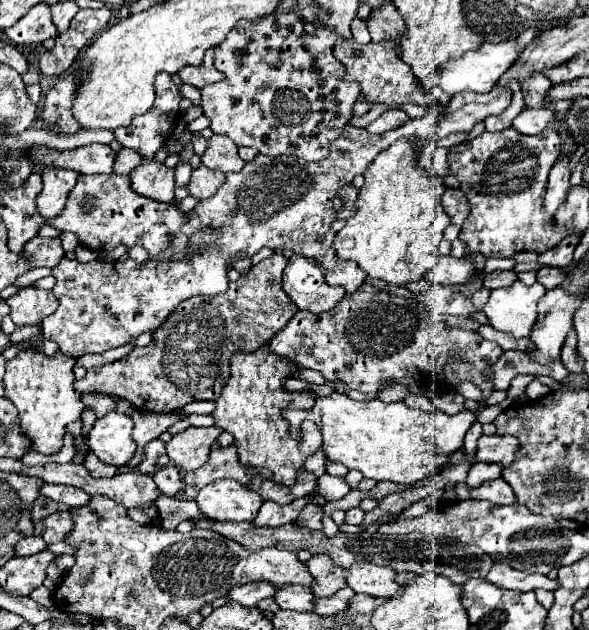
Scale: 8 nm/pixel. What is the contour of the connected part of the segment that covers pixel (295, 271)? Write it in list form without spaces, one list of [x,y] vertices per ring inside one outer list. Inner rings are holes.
[[[292,254],[284,268],[282,288],[299,310],[326,312],[332,310],[346,294],[342,286],[328,286],[324,270],[310,258]]]

